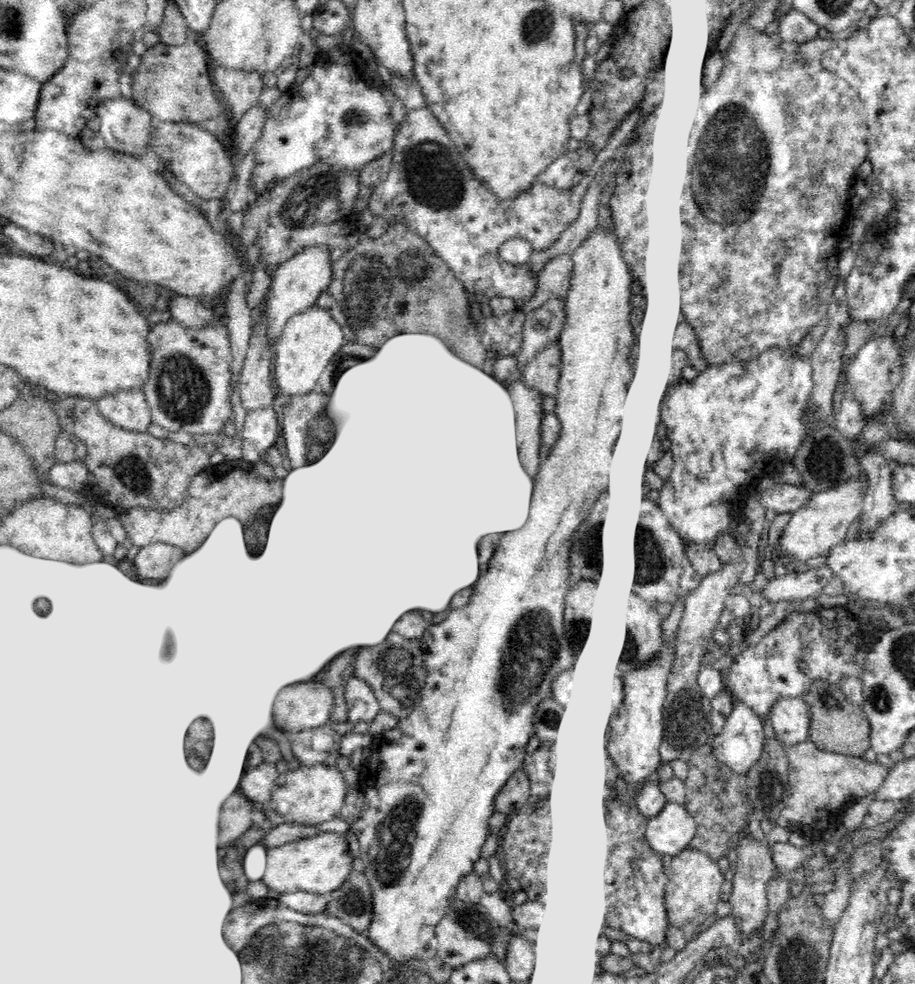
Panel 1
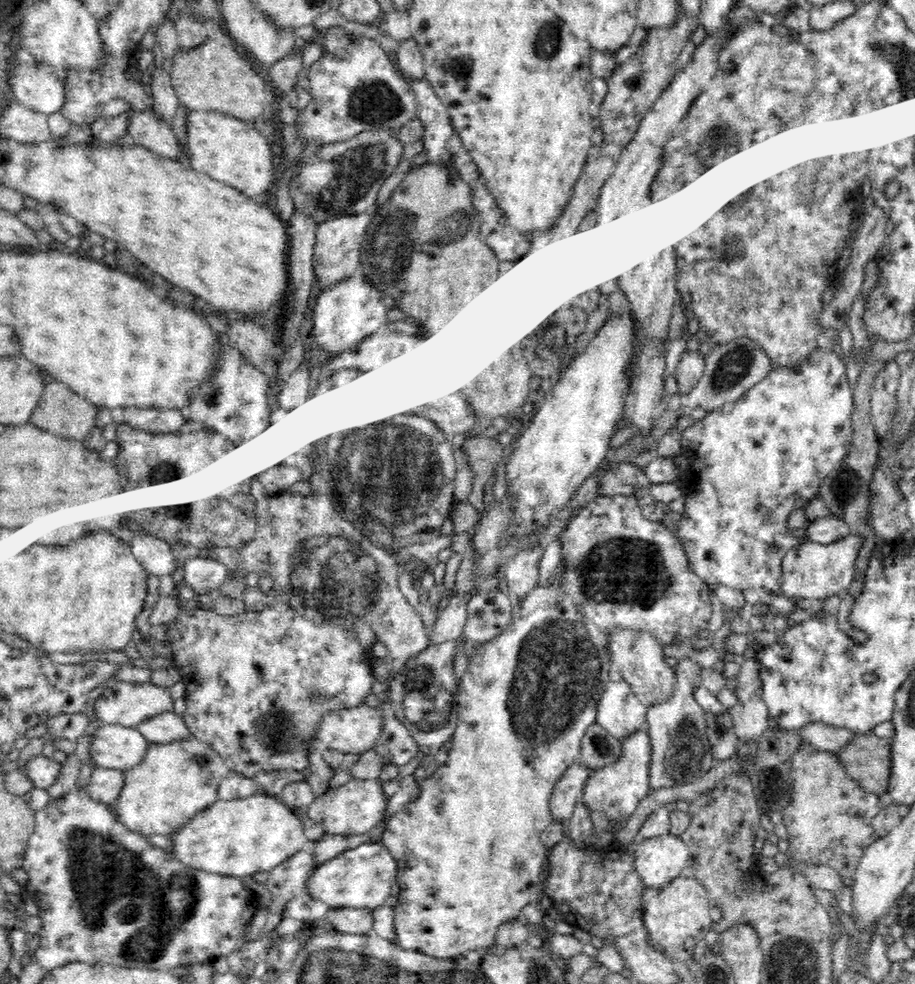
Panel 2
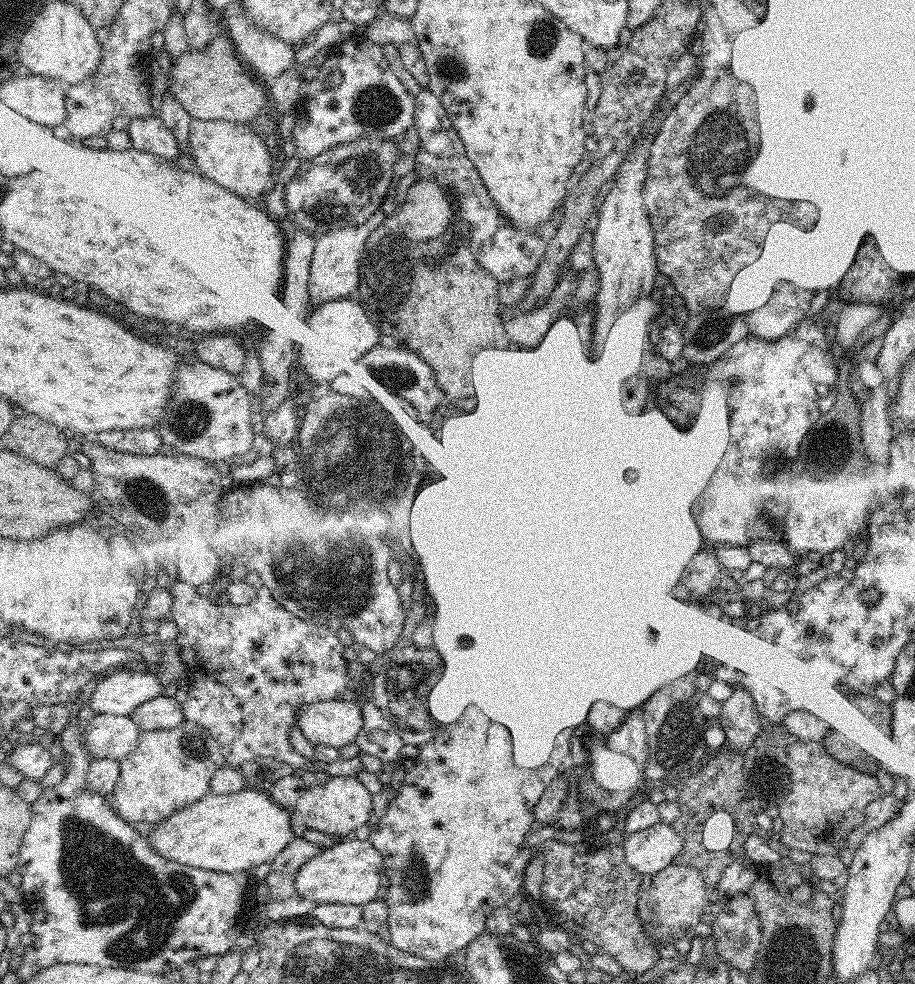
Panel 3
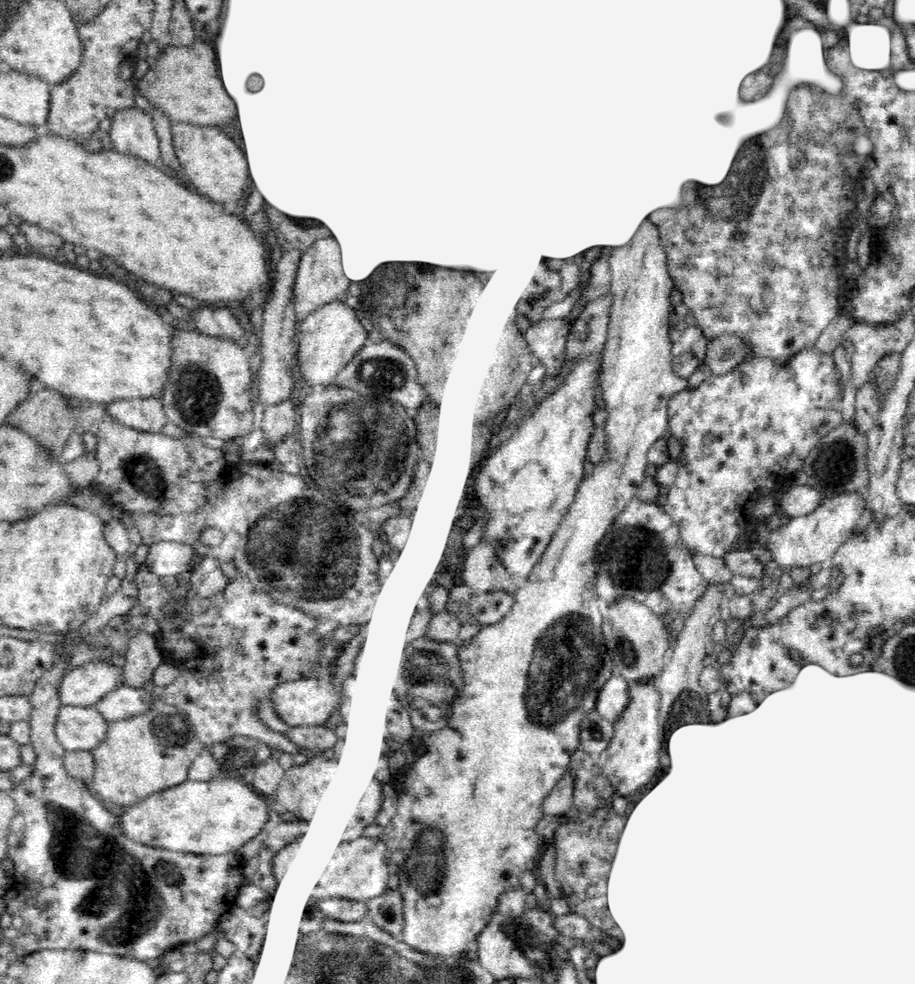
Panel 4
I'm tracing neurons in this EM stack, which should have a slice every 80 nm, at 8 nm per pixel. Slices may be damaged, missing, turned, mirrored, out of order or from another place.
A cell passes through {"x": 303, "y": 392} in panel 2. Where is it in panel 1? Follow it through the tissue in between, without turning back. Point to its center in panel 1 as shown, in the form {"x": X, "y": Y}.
{"x": 262, "y": 428}

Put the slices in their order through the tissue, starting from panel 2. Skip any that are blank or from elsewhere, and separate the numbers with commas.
2, 3, 4, 1

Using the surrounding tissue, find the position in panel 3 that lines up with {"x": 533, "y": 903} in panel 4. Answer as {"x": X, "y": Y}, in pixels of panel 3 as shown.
{"x": 516, "y": 914}

